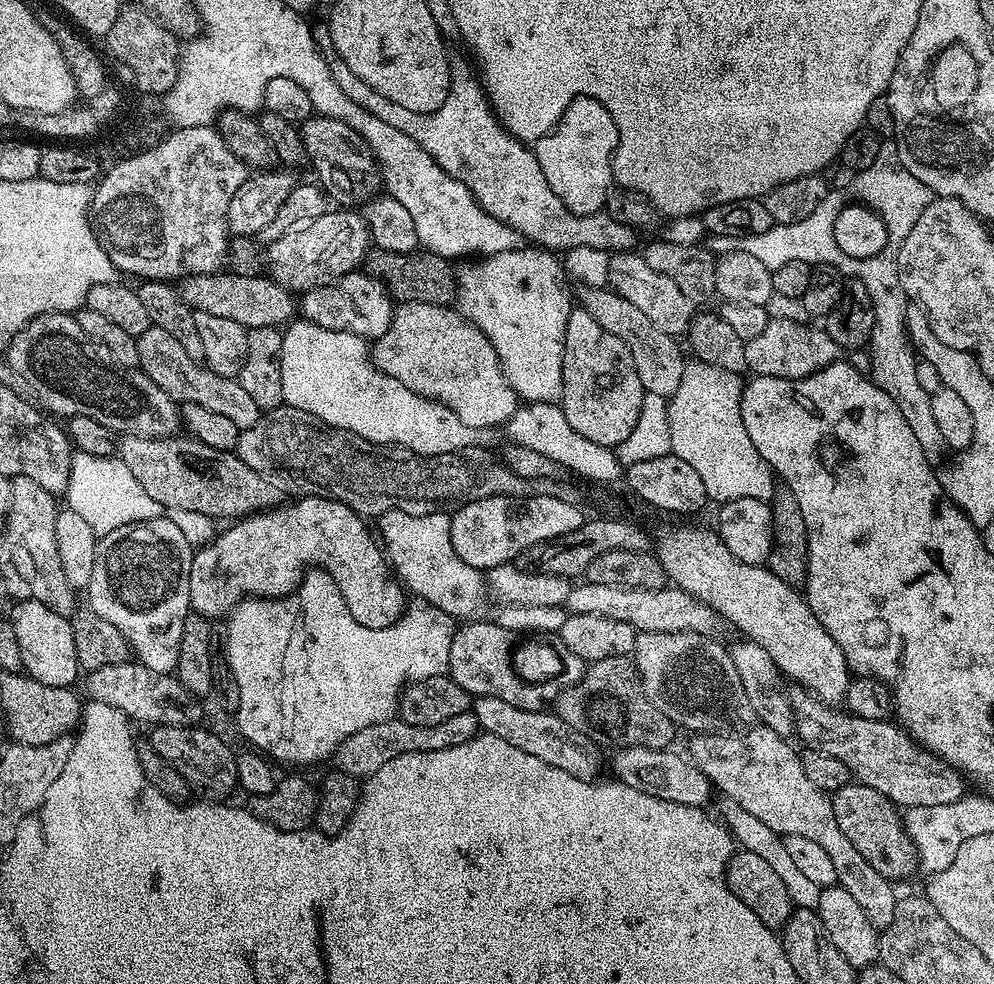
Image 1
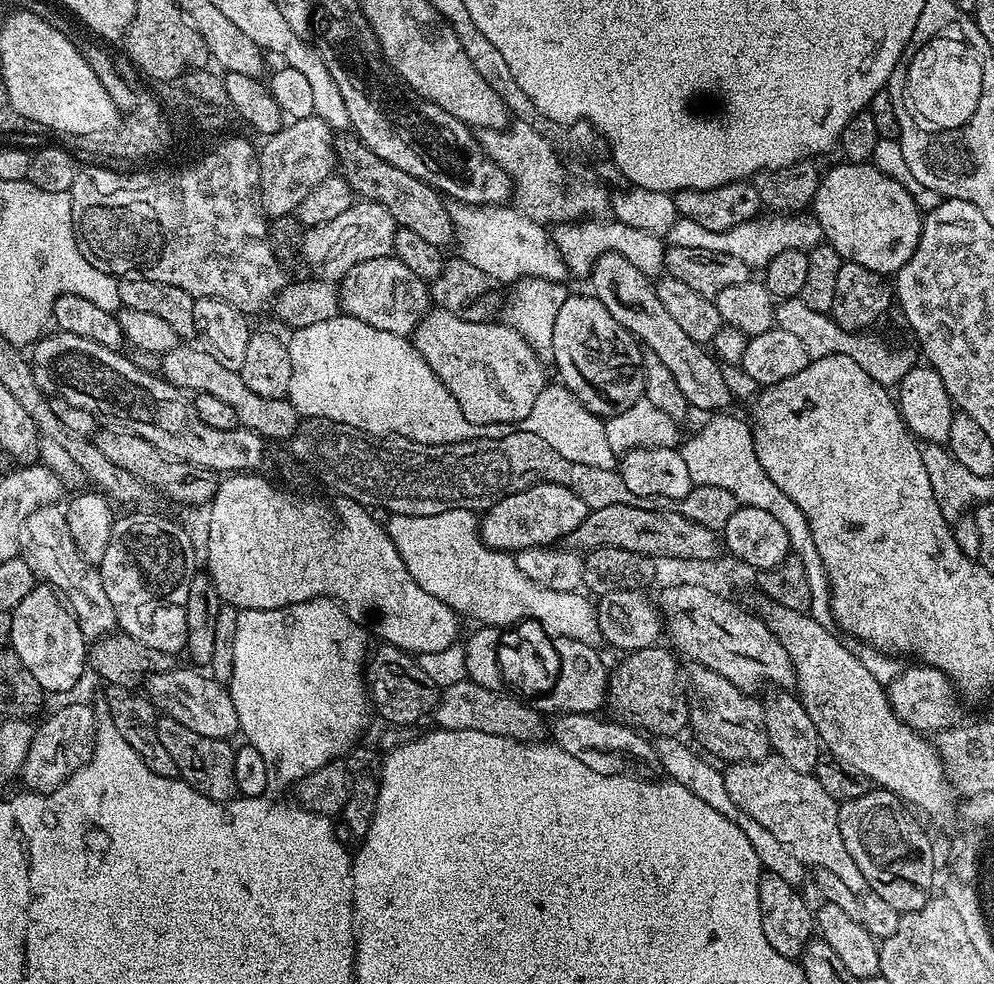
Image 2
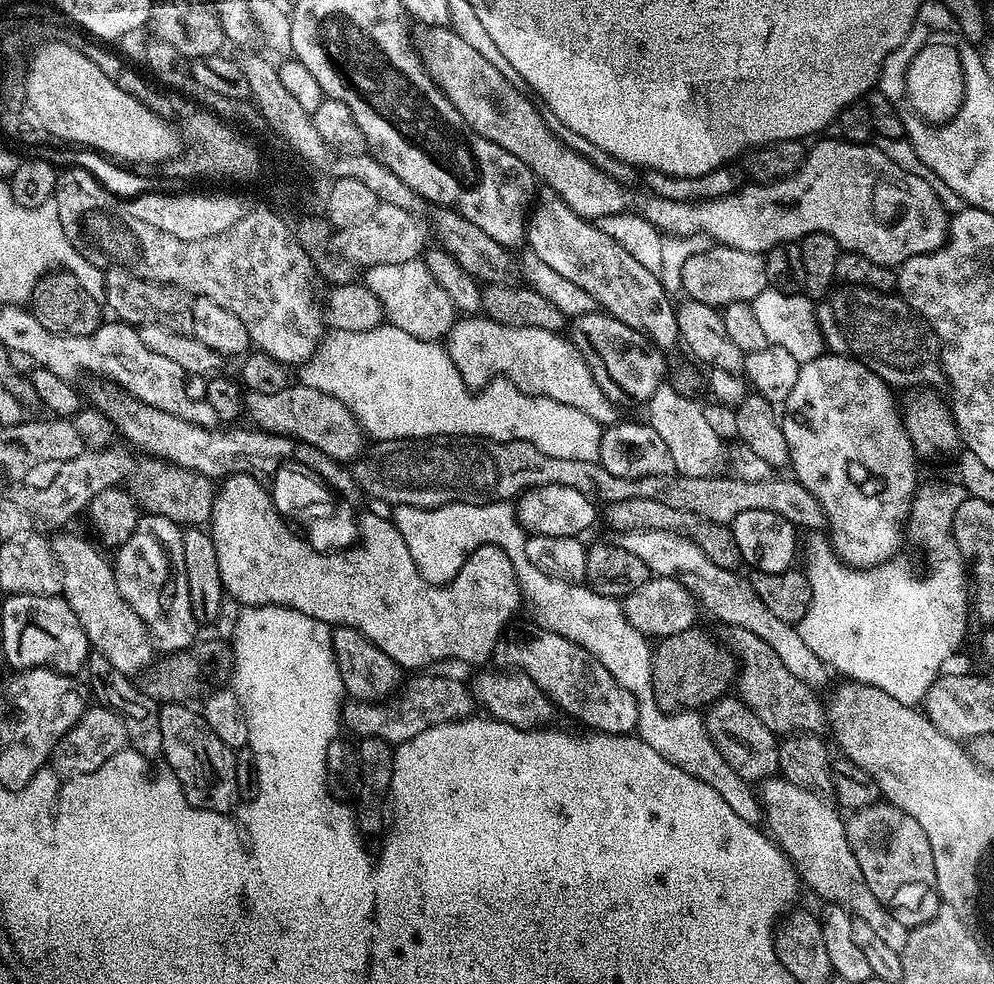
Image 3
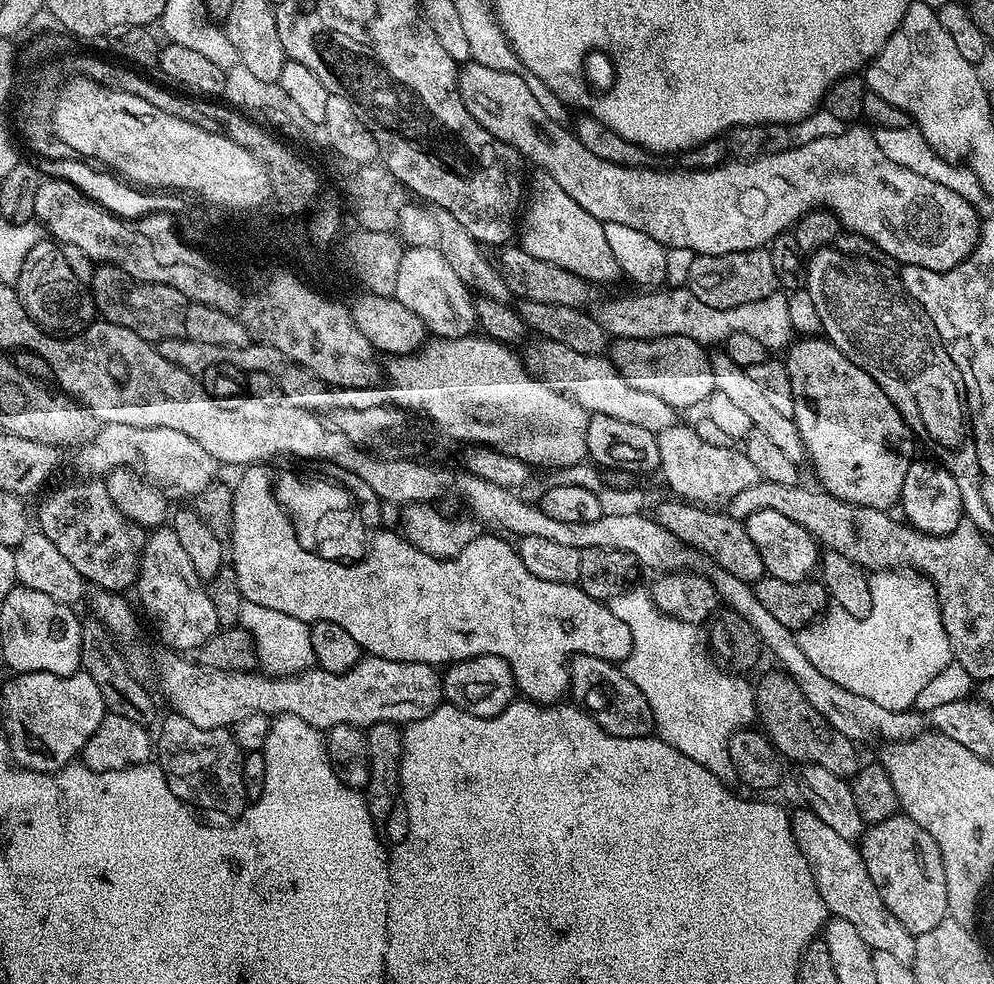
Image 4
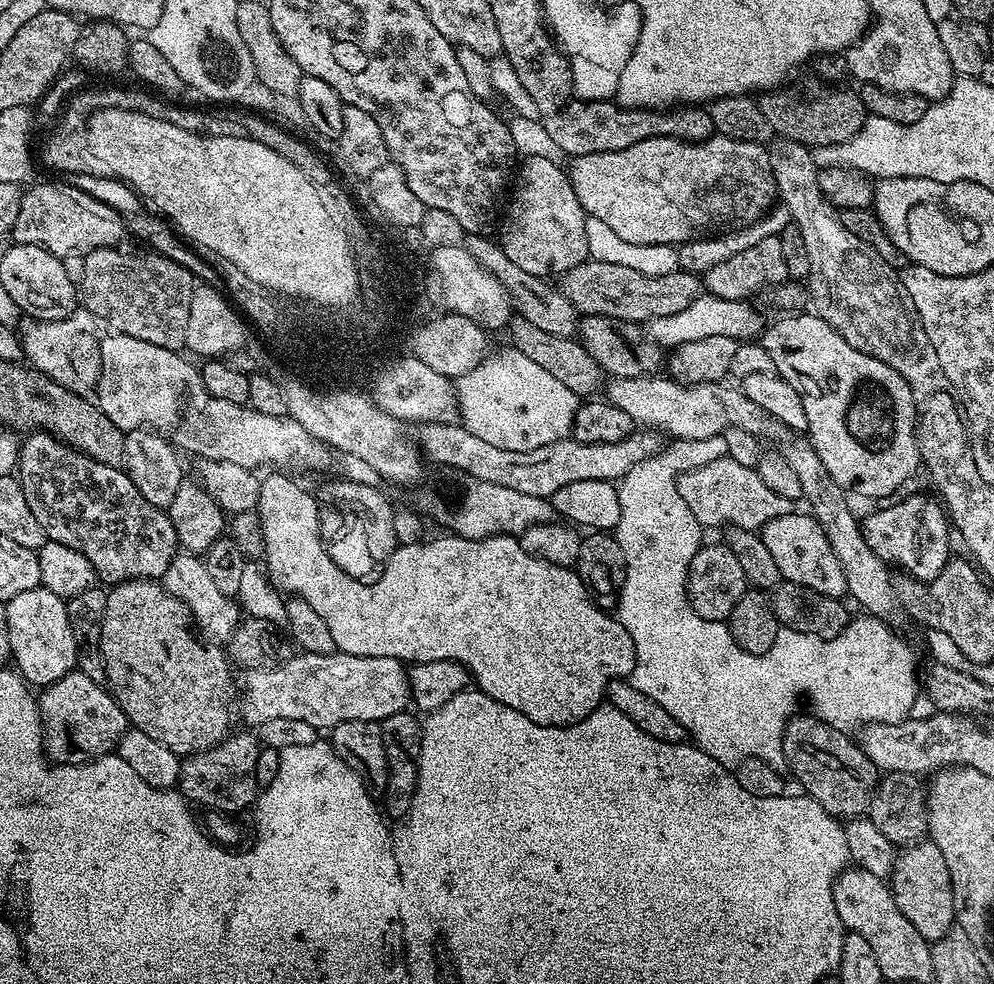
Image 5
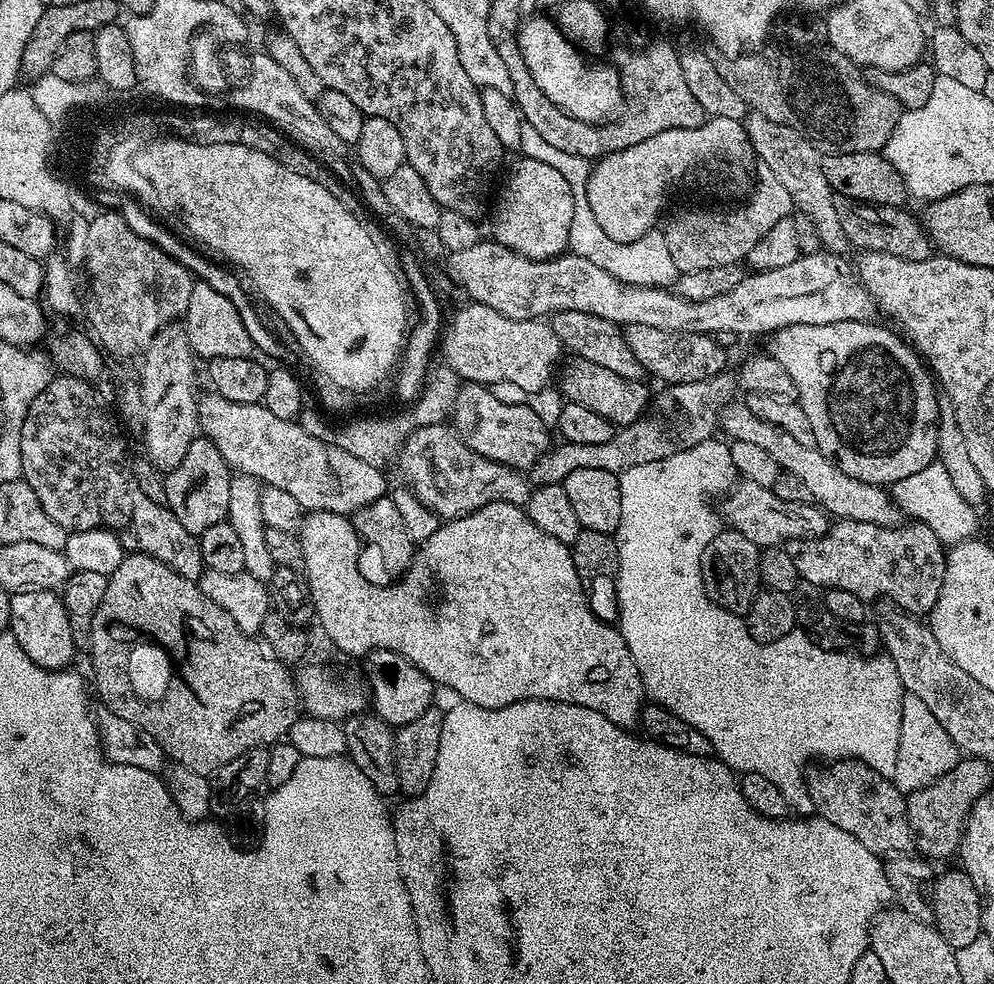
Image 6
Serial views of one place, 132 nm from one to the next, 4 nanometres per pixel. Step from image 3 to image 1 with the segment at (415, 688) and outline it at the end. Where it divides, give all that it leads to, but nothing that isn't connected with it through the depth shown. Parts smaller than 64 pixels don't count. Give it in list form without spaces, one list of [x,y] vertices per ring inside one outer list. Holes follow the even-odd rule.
[[[489,696],[475,697],[470,709],[476,715],[477,725],[484,732],[494,734],[494,738],[503,738],[510,746],[518,746],[518,750],[526,750],[526,754],[534,754],[534,758],[542,758],[550,766],[558,766],[558,770],[566,770],[574,778],[596,780],[601,775],[600,767],[605,767],[606,756],[603,756],[601,745],[594,743],[586,734],[574,730],[555,711],[518,710],[518,706],[510,706],[510,702],[502,702],[502,698]]]

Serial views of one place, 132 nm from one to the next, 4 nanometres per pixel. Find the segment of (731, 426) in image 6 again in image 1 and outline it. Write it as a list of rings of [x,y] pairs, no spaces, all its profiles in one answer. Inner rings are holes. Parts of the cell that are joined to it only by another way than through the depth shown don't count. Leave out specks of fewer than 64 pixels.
[[[417,300],[397,303],[386,334],[374,341],[370,355],[378,370],[398,378],[419,396],[445,404],[466,426],[499,429],[518,407],[518,397],[504,377],[494,346],[455,307]]]

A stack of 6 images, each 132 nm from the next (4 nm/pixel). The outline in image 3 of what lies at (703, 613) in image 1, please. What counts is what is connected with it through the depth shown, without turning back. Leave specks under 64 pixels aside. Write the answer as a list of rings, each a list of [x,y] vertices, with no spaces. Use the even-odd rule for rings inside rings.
[[[725,627],[722,635],[723,643],[728,645],[732,655],[738,661],[739,699],[771,732],[777,734],[820,734],[826,728],[826,708],[811,686],[794,678],[786,666],[782,666],[782,658],[758,638],[758,634],[750,634],[750,630]]]

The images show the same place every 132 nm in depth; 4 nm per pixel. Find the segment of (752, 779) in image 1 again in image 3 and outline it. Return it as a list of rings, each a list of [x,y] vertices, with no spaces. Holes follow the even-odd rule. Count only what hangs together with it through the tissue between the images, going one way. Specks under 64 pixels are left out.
[[[783,775],[768,777],[759,788],[758,799],[766,824],[768,820],[767,831],[790,858],[801,881],[807,887],[809,884],[824,902],[837,904],[855,919],[870,922],[870,927],[890,950],[903,952],[910,930],[894,918],[891,908],[882,906],[882,902],[870,894],[870,886],[866,886],[866,878],[862,878],[862,866],[858,866],[858,858],[854,858],[846,838],[845,817],[840,817],[841,813],[825,797],[785,780]]]

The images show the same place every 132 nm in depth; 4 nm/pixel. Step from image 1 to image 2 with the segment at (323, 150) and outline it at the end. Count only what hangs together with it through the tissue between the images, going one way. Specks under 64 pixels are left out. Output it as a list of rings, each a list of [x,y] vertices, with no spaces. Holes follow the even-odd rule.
[[[355,134],[337,135],[334,143],[339,167],[344,167],[344,180],[360,200],[373,200],[378,202],[378,206],[386,206],[396,225],[414,230],[414,234],[426,238],[426,242],[431,242],[441,250],[453,243],[452,219],[441,193],[426,182],[414,178],[414,174],[406,174],[406,170],[398,170],[398,166],[390,166],[390,162],[382,162],[382,158],[378,158],[378,154],[374,154],[374,150],[365,146]]]

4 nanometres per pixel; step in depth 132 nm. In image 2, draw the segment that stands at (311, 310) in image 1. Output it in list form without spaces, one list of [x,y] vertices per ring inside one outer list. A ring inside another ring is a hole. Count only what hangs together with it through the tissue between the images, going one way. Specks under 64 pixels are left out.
[[[395,254],[358,262],[358,266],[338,282],[338,291],[343,315],[353,316],[366,322],[366,326],[405,338],[411,337],[420,320],[430,311],[429,285],[418,278],[418,274],[413,274]]]

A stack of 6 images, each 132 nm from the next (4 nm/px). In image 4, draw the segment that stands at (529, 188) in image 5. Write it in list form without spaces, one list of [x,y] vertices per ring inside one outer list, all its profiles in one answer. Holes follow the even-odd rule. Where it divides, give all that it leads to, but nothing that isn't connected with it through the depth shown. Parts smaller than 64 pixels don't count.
[[[540,172],[533,177],[529,213],[522,217],[521,226],[520,246],[534,258],[562,266],[598,286],[621,277],[619,257],[608,244],[603,221],[583,210],[550,175]]]

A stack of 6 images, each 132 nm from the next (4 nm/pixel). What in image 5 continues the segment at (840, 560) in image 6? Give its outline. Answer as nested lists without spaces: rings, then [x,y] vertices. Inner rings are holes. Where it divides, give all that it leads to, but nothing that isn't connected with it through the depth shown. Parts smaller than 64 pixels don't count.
[[[935,495],[932,496],[908,496],[897,504],[888,504],[870,513],[862,520],[864,537],[870,550],[874,550],[874,554],[878,554],[885,564],[905,568],[909,577],[920,582],[933,580],[942,574],[950,559],[948,551],[952,548],[952,536],[954,540],[948,513],[943,503]],[[794,510],[790,514],[770,518],[770,522],[758,529],[758,534],[762,542],[766,542],[766,550],[770,550],[781,577],[787,583],[801,584],[810,590],[818,590],[818,594],[837,598],[847,593],[848,583],[838,562],[838,554],[834,554],[834,546],[830,546],[830,538],[826,538],[820,523],[807,511]]]

